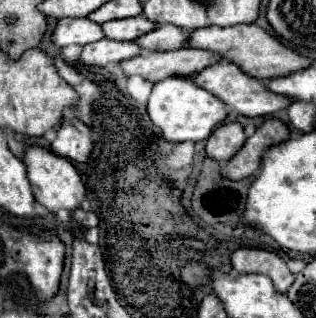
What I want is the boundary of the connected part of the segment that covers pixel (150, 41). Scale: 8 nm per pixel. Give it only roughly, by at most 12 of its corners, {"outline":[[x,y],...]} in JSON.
{"outline":[[164,24],[136,42],[144,52],[180,50],[188,32]]}

